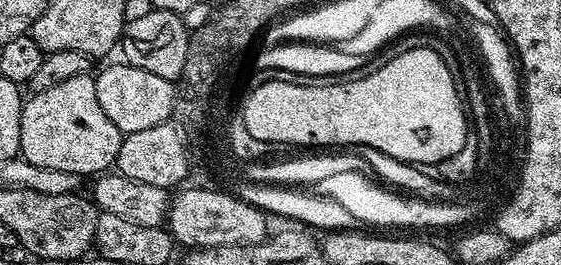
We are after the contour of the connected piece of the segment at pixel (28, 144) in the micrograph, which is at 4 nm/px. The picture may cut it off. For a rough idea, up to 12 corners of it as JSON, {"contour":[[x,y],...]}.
{"contour":[[92,74],[24,100],[20,154],[96,177],[122,131]]}

